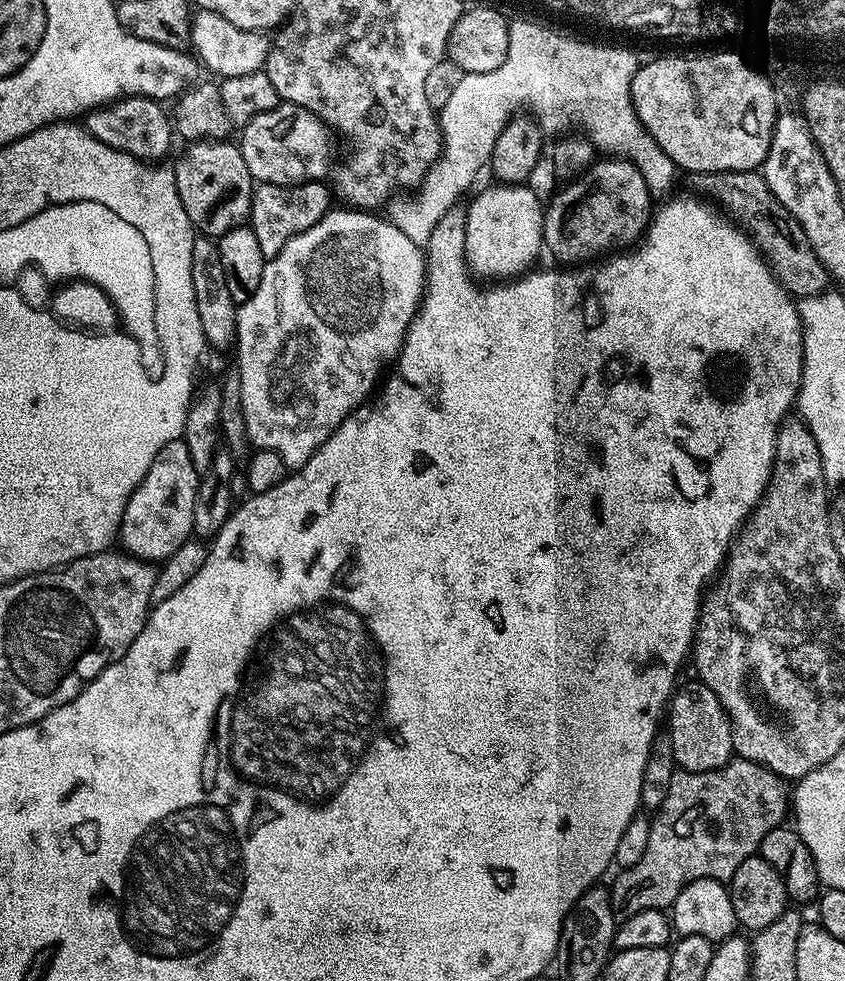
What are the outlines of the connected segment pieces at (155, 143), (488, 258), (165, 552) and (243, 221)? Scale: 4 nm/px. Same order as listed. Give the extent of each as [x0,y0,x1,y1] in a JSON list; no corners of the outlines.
[[83,96,174,162],[464,182,544,282],[118,439,200,562],[174,140,254,238]]

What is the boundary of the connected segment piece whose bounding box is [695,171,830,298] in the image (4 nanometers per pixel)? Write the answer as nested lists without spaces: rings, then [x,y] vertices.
[[[759,171],[701,172],[695,180],[695,191],[711,198],[721,209],[727,210],[735,217],[739,227],[751,236],[753,244],[760,249],[777,280],[793,297],[817,296],[829,287],[828,270],[814,252],[806,230],[802,230],[798,218],[794,218],[794,214],[790,214],[790,210],[786,210],[786,206],[782,206],[778,198],[774,198],[770,186],[766,186]]]

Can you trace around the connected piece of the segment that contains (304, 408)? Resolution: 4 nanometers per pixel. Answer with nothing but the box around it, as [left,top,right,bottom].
[235,206,426,470]

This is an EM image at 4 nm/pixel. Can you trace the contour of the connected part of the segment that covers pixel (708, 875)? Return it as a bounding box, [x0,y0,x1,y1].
[610,758,790,918]

